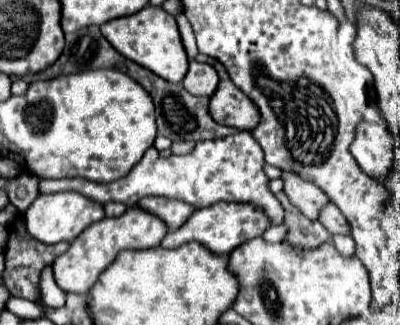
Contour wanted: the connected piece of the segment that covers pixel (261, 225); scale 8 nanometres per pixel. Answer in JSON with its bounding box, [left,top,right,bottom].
[162,201,270,253]

